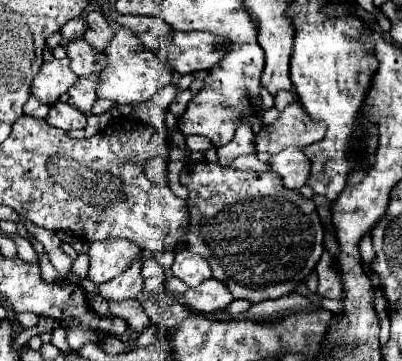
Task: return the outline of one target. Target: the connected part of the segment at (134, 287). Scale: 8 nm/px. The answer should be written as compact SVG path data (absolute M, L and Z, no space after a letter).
M137 259L125 273L115 277L109 283L103 285L93 285L89 279L81 281L81 289L89 295L99 295L107 301L127 301L127 299L137 299L143 291L143 279L141 279L141 259Z

